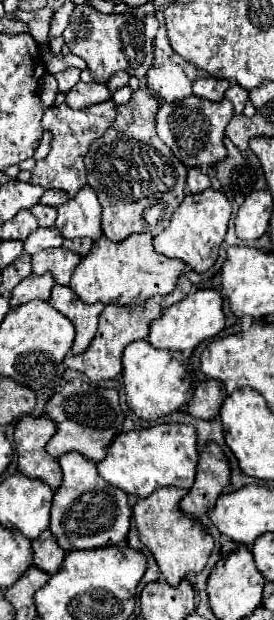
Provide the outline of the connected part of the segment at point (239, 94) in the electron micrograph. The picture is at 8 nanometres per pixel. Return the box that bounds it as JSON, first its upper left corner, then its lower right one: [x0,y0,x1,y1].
[225,85,249,115]

